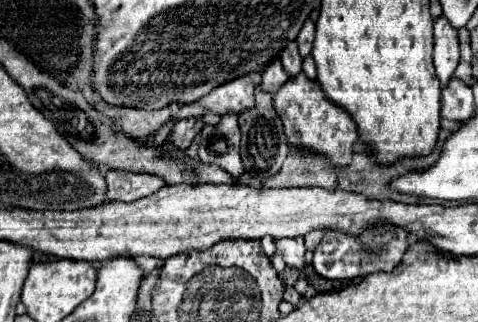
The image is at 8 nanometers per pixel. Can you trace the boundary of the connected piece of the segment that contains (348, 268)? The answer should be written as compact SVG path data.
M373 226L365 230L359 238L327 230L321 244L315 250L313 268L317 270L317 274L329 280L353 280L373 272L393 270L401 262L405 250L407 250L407 232L395 226Z

